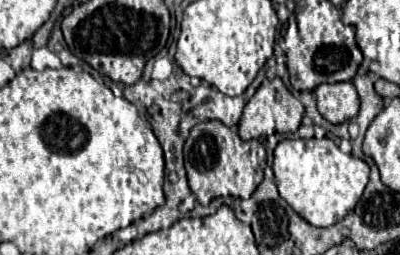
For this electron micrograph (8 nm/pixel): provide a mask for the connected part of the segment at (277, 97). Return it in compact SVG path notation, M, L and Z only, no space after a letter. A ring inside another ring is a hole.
M273 79L265 85L261 85L255 95L249 99L249 103L243 109L243 117L239 121L239 137L243 141L249 139L261 139L274 133L297 133L301 119L303 119L303 103L295 99L281 79Z

